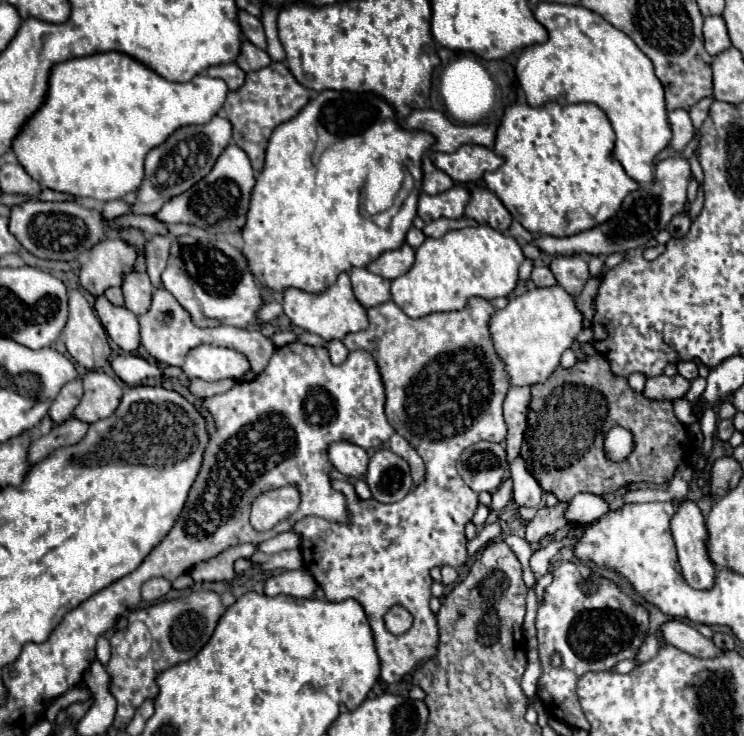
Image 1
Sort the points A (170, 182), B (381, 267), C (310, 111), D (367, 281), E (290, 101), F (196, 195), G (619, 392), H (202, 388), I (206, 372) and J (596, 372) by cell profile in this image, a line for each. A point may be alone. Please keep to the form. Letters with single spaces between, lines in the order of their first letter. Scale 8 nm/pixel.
A
B
C
D
E
F
G J
H
I

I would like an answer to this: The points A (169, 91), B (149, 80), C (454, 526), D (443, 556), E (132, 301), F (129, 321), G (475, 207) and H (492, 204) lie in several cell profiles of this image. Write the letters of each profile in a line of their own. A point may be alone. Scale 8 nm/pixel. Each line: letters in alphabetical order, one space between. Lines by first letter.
A B
C D
E
F
G H

